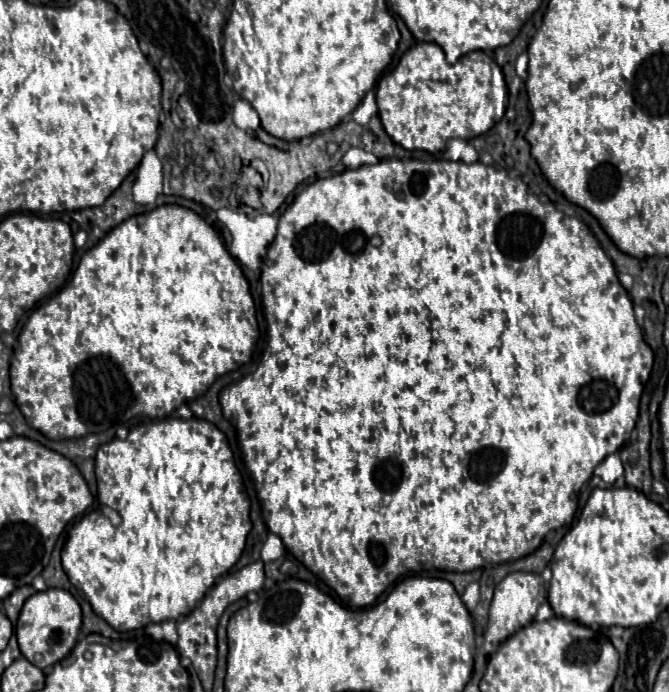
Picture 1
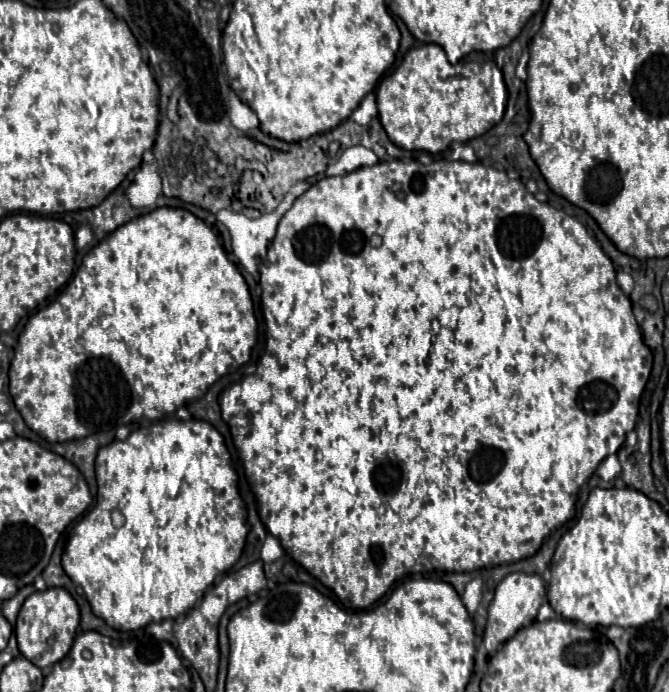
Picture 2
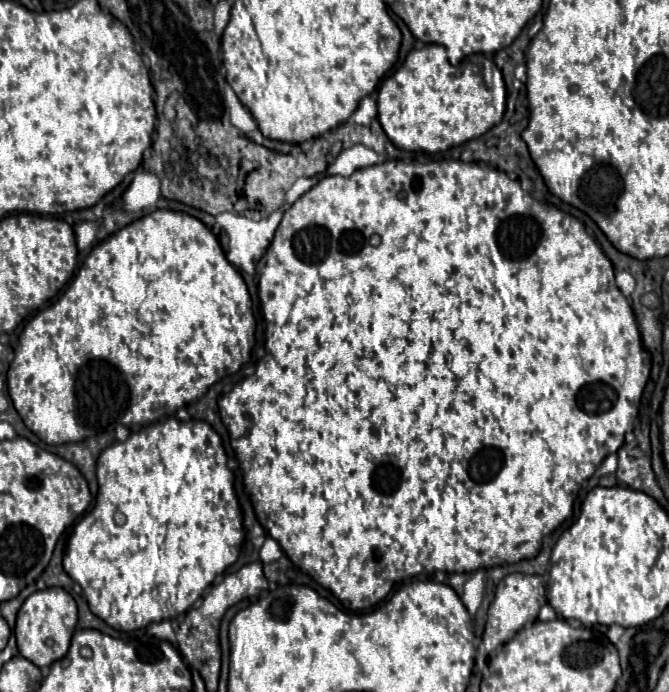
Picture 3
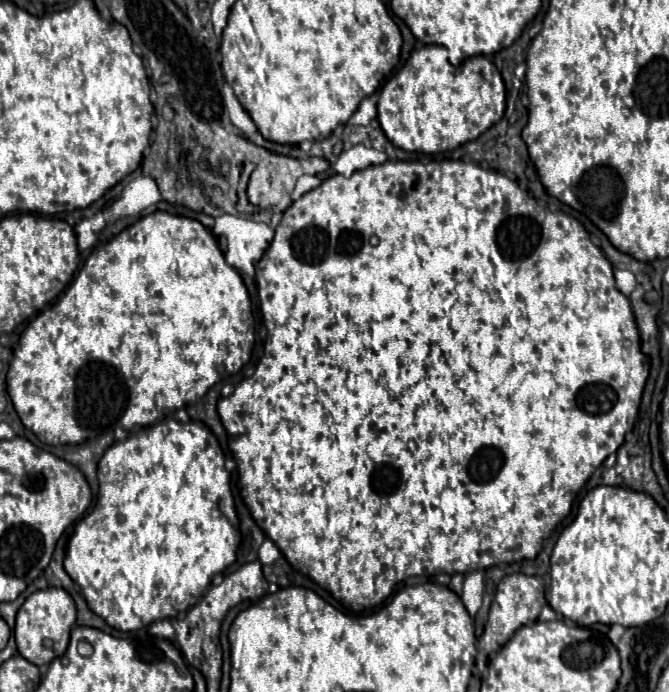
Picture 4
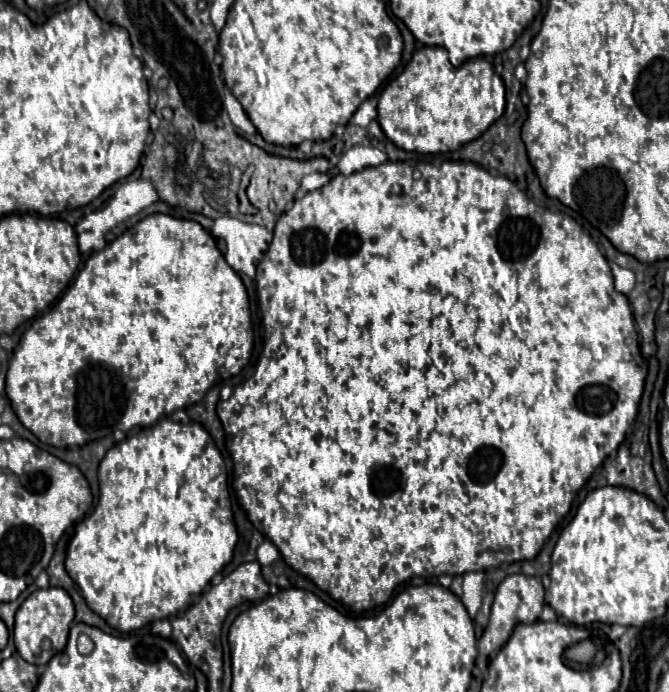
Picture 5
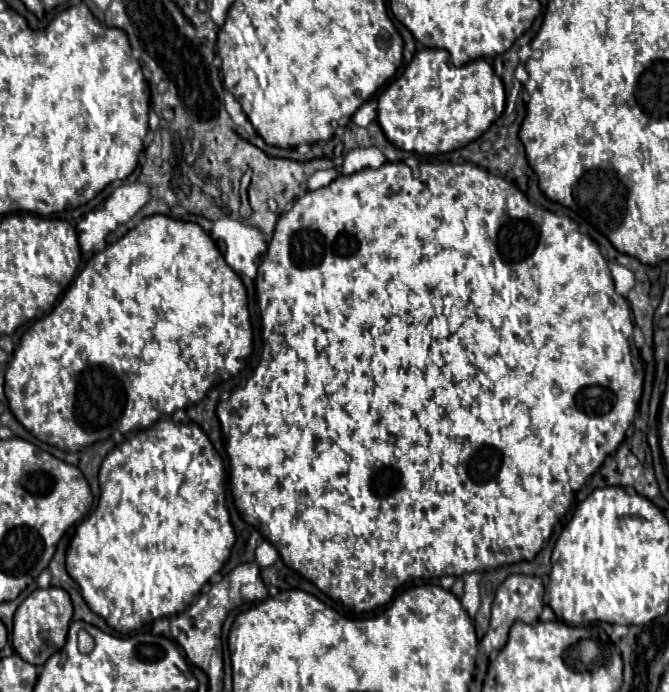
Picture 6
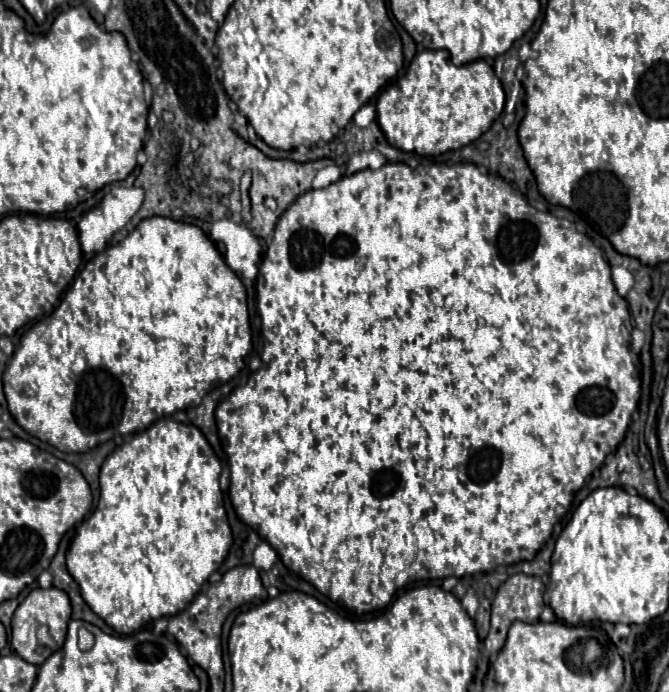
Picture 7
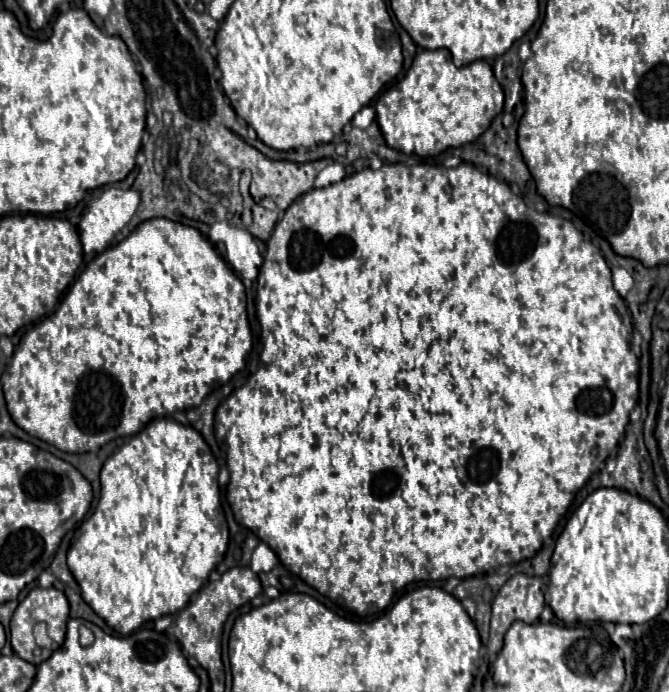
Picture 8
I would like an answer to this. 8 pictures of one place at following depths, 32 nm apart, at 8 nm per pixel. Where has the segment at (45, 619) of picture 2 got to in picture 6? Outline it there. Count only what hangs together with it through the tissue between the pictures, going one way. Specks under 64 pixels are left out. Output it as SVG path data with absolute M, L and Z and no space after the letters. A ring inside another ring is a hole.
M50 586L46 590L42 590L42 588L34 590L18 606L18 610L14 614L14 628L12 628L14 650L20 654L22 660L26 660L26 662L30 662L34 666L46 664L46 660L66 644L66 636L68 636L68 628L70 628L70 622L72 622L72 614L74 614L74 608L72 608L72 600L66 594L66 590L54 588L54 586ZM42 634L46 634L46 638ZM58 634L60 634L60 640L58 640Z

